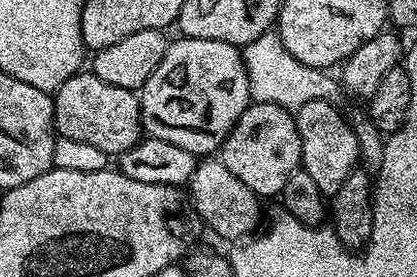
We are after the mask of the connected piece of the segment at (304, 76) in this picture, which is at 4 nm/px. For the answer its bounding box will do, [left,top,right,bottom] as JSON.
[242,31,341,110]

